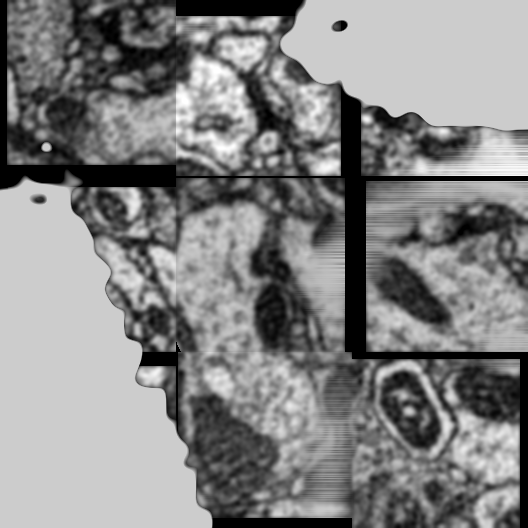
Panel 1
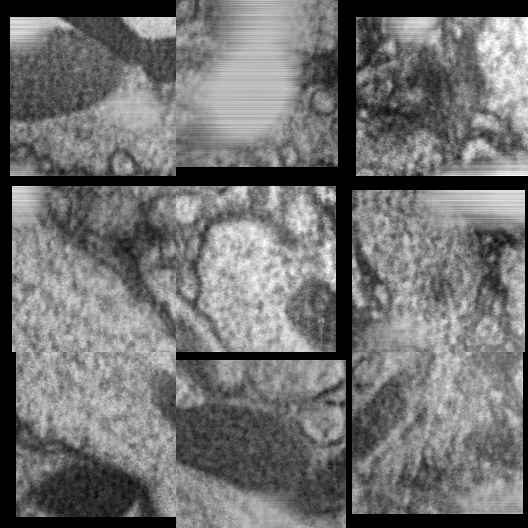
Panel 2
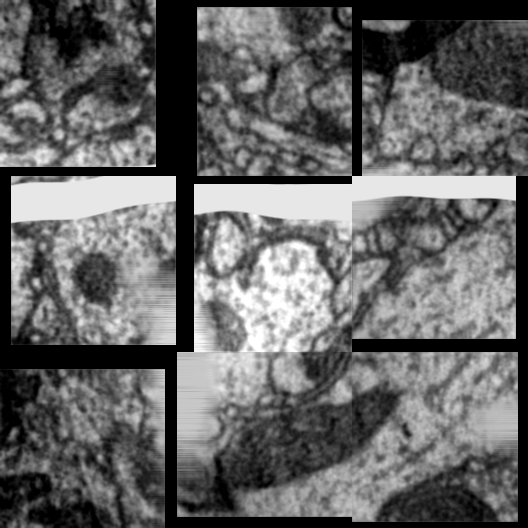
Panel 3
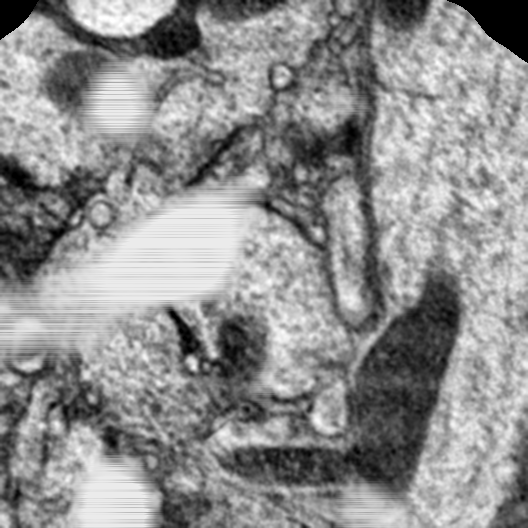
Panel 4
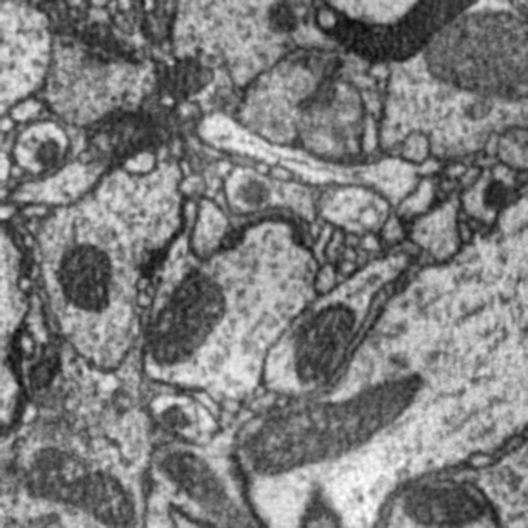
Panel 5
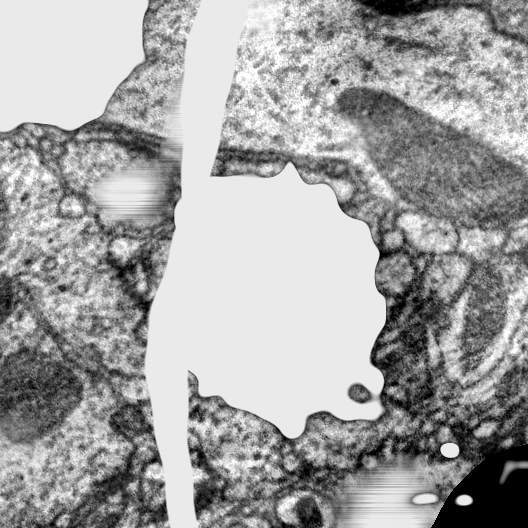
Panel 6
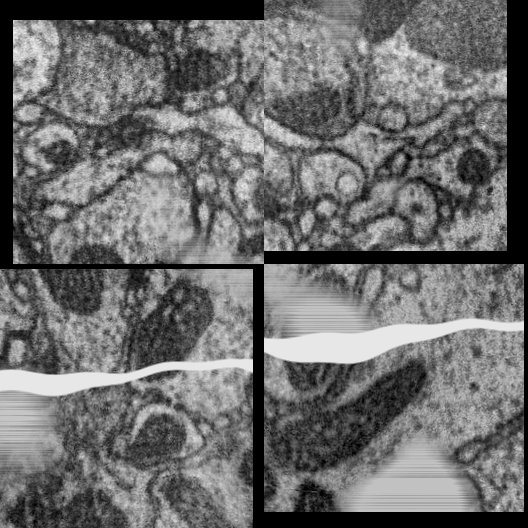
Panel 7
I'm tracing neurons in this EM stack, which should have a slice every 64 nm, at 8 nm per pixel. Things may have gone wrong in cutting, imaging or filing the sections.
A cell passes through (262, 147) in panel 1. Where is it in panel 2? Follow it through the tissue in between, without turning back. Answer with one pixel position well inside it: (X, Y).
(166, 214)

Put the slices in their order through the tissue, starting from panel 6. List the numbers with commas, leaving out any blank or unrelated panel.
6, 4, 2, 3, 5, 7, 1

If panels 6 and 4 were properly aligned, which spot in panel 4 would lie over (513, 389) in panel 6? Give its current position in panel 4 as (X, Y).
(193, 513)

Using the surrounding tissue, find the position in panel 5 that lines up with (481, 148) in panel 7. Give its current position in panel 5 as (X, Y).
(504, 179)

